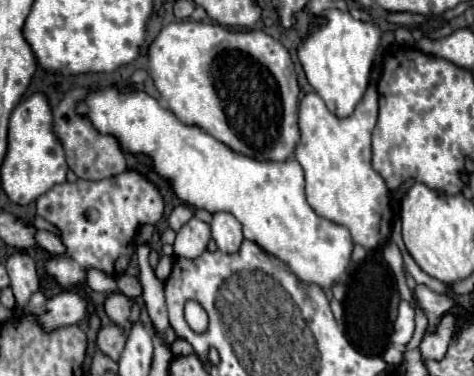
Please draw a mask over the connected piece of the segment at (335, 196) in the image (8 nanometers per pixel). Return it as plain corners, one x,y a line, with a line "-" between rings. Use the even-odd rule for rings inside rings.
370,86
364,94
364,100
356,106
354,114
348,118
336,118
328,112
324,100
316,94
310,92
302,98
300,102
300,110
298,110
298,126
300,126
300,142
296,146
296,160
300,162
300,166
304,168
306,174
306,200
312,206
312,210
334,222
334,224
342,224
344,228
350,230
354,244
364,246
366,250
375,250
386,241
391,234
391,226
382,228
382,222
386,224
386,216
392,222
392,206
390,200
390,190
384,182
384,178
372,168
372,130
374,124
378,120
378,92
374,86

